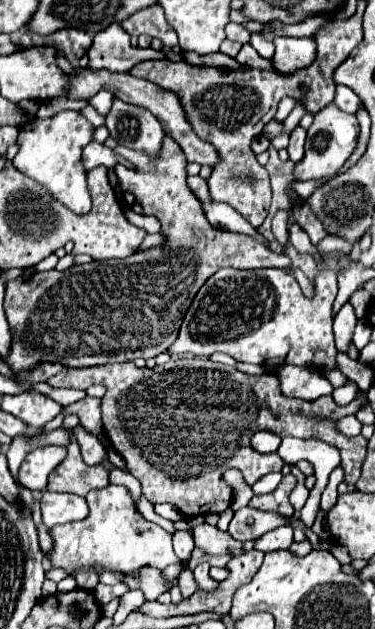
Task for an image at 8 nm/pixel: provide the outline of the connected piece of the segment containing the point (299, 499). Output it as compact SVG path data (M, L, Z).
M290 465L290 469L291 474L297 478L297 485L290 494L290 502L295 510L300 510L304 506L309 496L309 490L304 484L306 476L300 472L296 465Z

